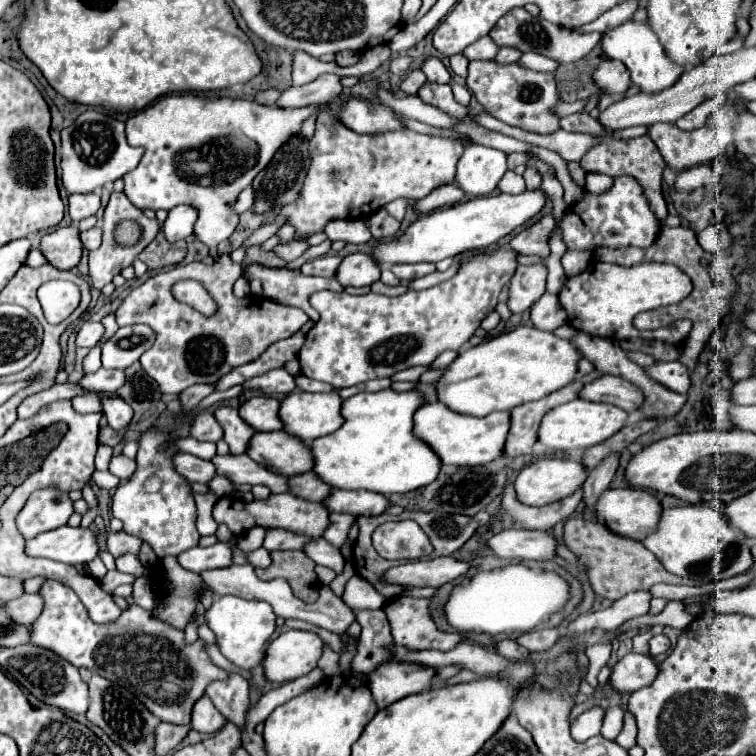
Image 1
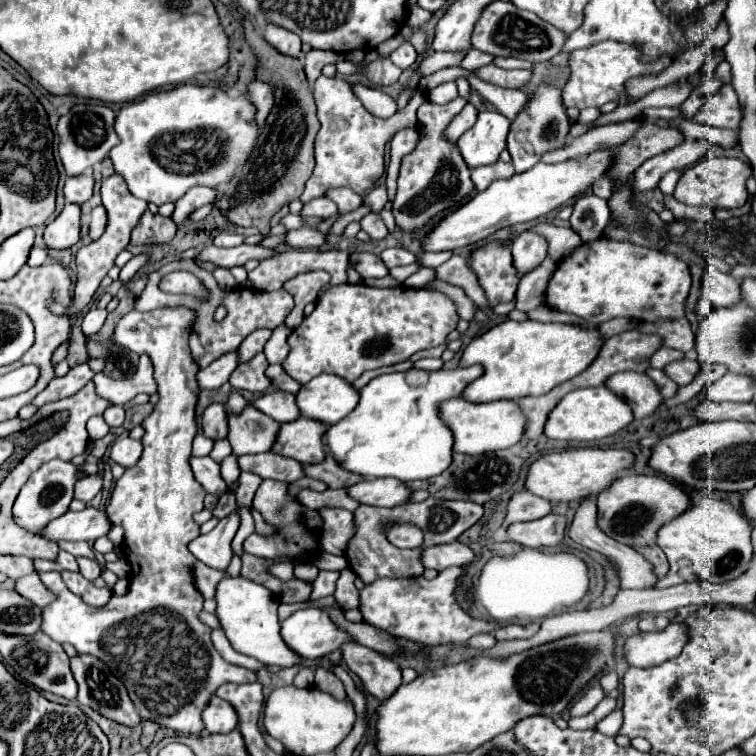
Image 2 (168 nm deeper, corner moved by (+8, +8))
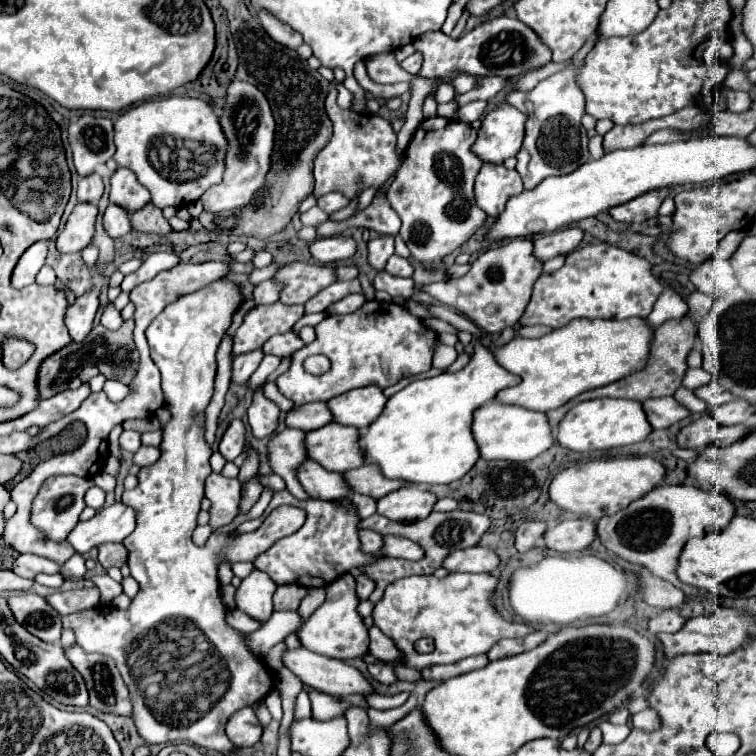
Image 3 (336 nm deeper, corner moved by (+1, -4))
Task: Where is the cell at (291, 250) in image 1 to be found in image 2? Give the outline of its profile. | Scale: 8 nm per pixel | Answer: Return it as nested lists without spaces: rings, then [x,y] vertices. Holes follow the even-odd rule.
[[[298,228],[290,230],[286,236],[286,242],[290,248],[318,248],[324,244],[324,234],[314,228]]]

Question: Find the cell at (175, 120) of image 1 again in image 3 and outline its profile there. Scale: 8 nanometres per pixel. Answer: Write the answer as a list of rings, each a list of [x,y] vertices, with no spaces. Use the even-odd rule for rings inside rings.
[[[167,96],[125,110],[115,122],[115,146],[115,162],[137,174],[159,208],[189,206],[223,178],[227,140],[219,116],[199,98]]]

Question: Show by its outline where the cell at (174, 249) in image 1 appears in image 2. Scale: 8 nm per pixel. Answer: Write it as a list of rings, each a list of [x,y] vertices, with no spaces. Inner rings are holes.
[[[150,210],[144,212],[138,226],[132,232],[132,246],[142,244],[168,244],[176,234],[176,224],[162,214],[152,214]]]

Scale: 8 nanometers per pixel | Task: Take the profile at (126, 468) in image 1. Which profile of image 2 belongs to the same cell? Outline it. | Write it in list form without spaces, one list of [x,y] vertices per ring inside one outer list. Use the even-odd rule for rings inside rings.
[[[128,436],[116,438],[116,442],[110,446],[110,460],[124,466],[124,468],[134,466],[138,462],[140,454],[142,454],[140,440],[132,440]]]

